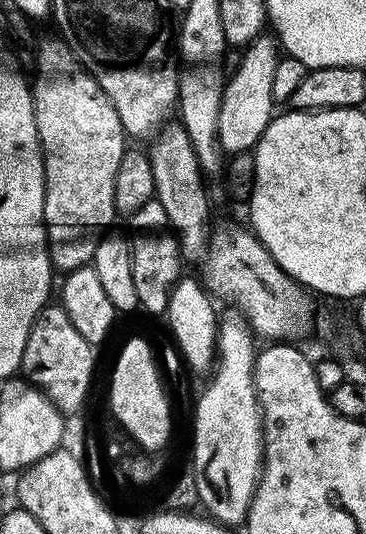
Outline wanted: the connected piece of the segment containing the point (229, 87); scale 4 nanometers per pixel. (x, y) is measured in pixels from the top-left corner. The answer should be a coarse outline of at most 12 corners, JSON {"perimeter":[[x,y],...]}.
{"perimeter":[[271,34],[223,86],[219,147],[251,152],[273,119]]}

